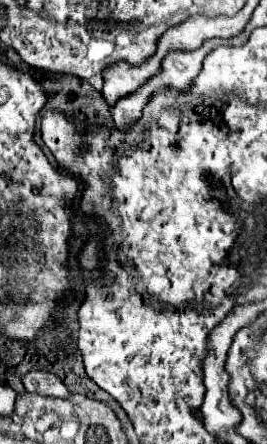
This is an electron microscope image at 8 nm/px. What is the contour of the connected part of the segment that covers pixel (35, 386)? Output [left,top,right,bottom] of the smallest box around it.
[23,371,71,399]

